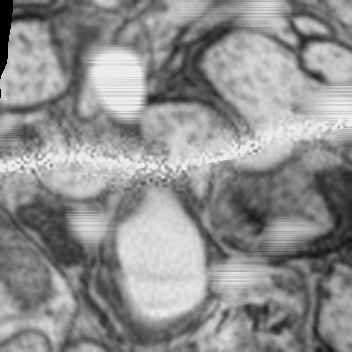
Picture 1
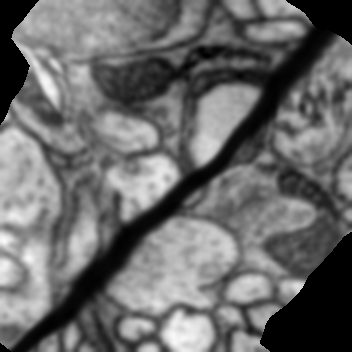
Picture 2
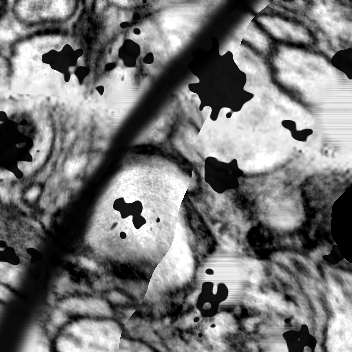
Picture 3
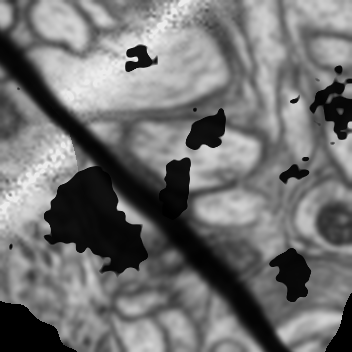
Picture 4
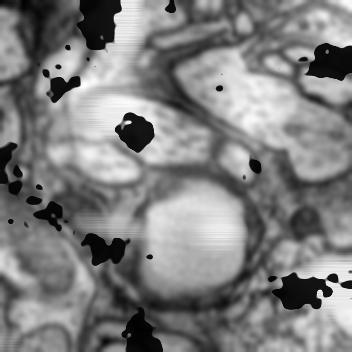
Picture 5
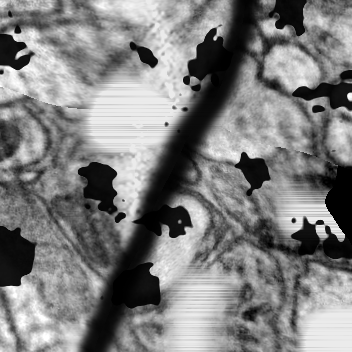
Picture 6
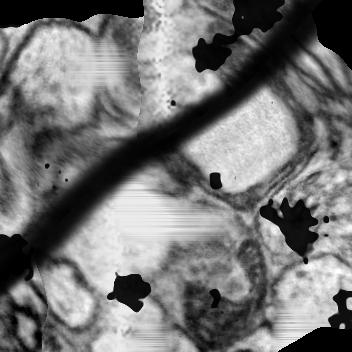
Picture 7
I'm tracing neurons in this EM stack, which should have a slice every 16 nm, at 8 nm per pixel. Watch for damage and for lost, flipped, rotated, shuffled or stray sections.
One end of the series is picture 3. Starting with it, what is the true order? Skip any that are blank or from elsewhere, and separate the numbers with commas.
3, 5, 1, 6, 4, 7, 2

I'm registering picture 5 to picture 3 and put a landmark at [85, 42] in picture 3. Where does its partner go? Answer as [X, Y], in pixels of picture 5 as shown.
[34, 18]

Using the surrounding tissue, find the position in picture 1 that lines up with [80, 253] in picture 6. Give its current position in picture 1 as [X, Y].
[46, 254]

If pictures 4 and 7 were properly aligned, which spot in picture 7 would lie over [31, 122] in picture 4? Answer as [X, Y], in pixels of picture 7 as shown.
[186, 283]

